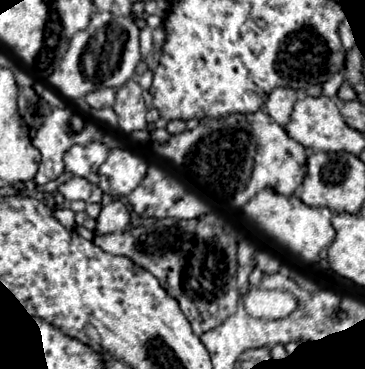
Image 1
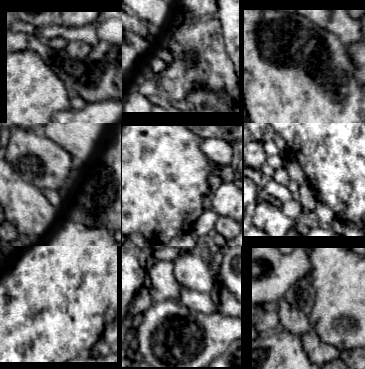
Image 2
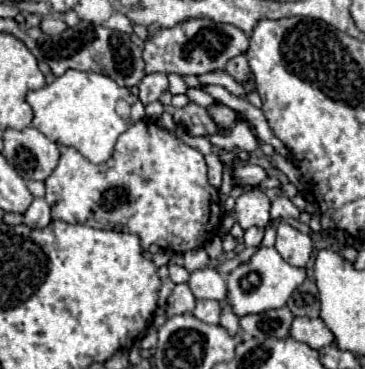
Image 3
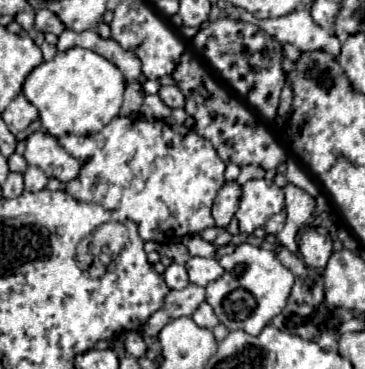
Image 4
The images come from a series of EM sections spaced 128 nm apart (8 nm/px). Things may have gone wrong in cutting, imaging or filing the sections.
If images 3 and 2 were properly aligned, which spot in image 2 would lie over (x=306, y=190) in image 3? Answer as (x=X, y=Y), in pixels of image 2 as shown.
(x=295, y=171)

